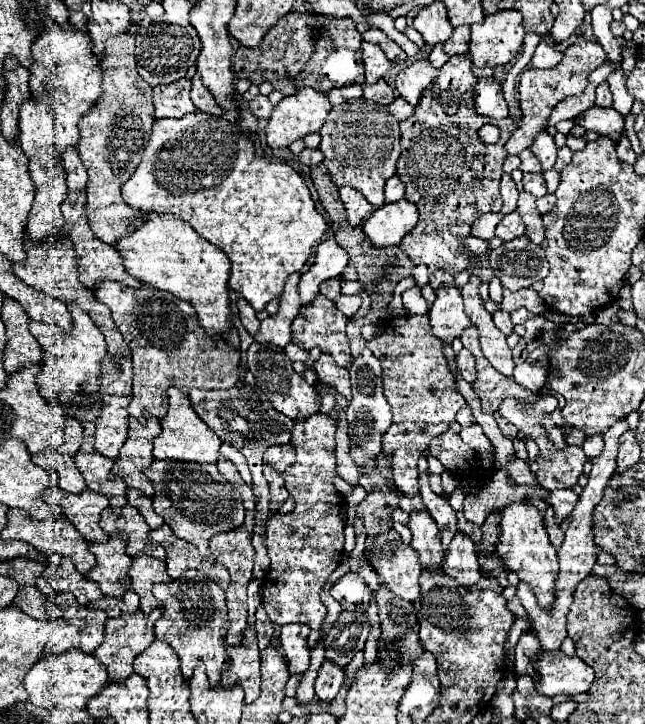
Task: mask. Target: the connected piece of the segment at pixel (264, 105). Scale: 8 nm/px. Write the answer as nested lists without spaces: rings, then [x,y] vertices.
[[[256,95],[256,97],[248,103],[248,107],[250,107],[250,113],[252,113],[254,117],[264,117],[264,119],[268,119],[270,113],[272,113],[272,103],[268,101],[266,95]]]

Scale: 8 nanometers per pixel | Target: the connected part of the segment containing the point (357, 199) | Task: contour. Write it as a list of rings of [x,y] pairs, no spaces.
[[[338,187],[338,193],[340,193],[340,199],[346,207],[346,213],[348,213],[348,223],[352,227],[358,227],[366,221],[368,215],[372,215],[374,207],[368,203],[368,199],[364,195],[358,193],[358,189],[354,187]]]

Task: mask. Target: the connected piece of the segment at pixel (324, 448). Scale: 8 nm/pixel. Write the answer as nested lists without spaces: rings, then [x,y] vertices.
[[[314,413],[306,419],[294,419],[292,427],[292,447],[296,451],[296,461],[286,467],[284,481],[290,497],[294,499],[296,507],[292,513],[274,513],[268,517],[266,535],[268,535],[268,557],[272,565],[264,577],[262,587],[262,607],[266,609],[268,617],[276,625],[286,623],[304,623],[312,629],[322,629],[326,619],[326,607],[320,601],[320,589],[326,585],[332,571],[338,567],[340,559],[344,557],[344,519],[342,519],[342,505],[344,497],[334,487],[334,477],[338,475],[336,463],[336,421],[330,415]]]

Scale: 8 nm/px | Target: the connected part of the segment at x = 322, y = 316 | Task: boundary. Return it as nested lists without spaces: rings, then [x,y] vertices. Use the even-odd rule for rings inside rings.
[[[318,295],[308,309],[302,309],[292,323],[292,343],[312,349],[320,347],[324,353],[330,353],[340,367],[346,367],[350,357],[350,345],[346,339],[348,317],[340,313],[324,295]]]

